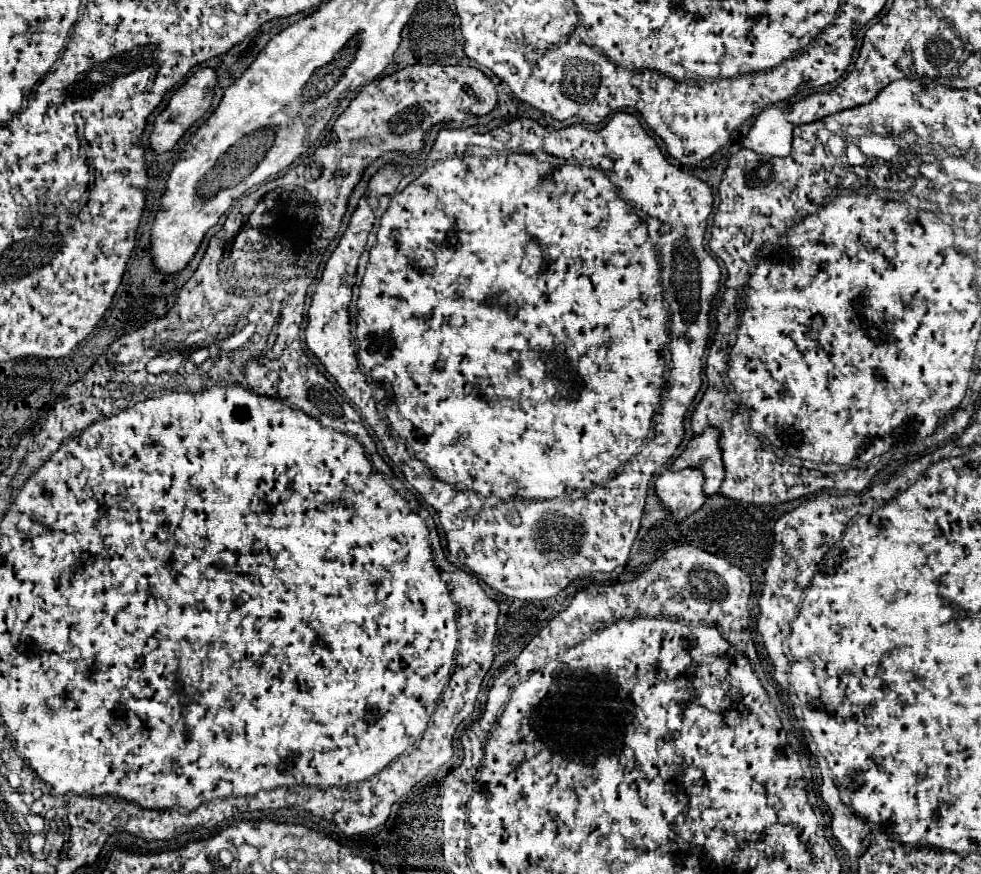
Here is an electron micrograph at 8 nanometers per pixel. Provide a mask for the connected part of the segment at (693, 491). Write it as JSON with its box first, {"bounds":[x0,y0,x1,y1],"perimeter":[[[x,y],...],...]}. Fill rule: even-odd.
{"bounds":[655,468,707,520],"perimeter":[[[685,468],[681,472],[665,470],[661,476],[657,476],[655,490],[661,504],[669,508],[677,520],[687,518],[707,500],[703,492],[703,476],[697,472],[697,468]]]}

